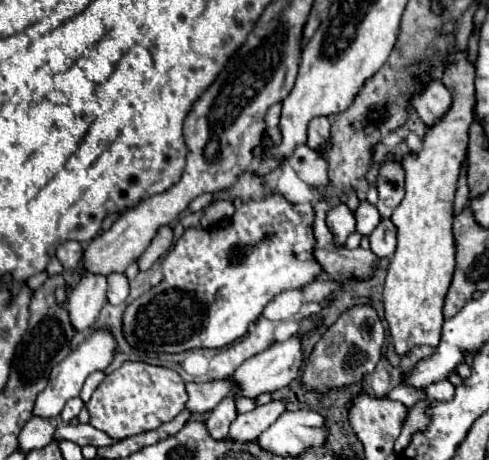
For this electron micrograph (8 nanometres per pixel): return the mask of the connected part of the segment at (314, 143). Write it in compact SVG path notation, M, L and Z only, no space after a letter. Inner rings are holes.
M319 116L319 118L315 118L315 120L311 120L311 124L309 124L309 134L307 134L307 146L311 148L311 150L323 150L325 148L325 144L329 142L329 138L331 138L331 132L329 132L329 128L331 128L331 124L329 124L329 120L325 118L325 116Z

